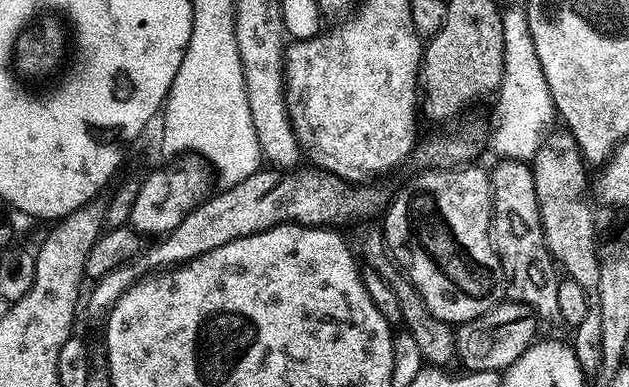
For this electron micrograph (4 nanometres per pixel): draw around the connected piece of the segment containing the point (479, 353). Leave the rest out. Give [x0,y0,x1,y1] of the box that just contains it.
[454,301,537,371]

